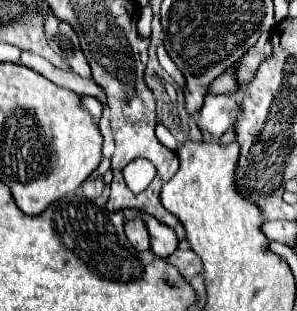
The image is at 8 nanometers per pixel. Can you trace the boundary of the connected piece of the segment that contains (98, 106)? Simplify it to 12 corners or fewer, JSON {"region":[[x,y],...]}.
{"region":[[81,95],[82,106],[89,110],[98,122],[102,104],[96,98]]}

